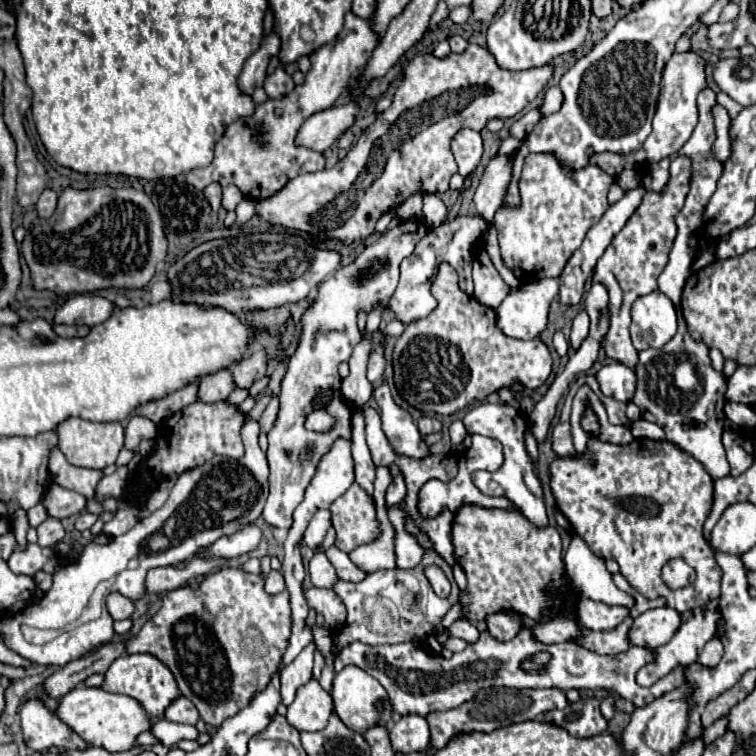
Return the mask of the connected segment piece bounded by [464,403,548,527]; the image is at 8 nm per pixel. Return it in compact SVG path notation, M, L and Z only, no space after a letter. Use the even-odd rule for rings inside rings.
M480 403L478 407L474 407L470 413L466 413L464 417L464 425L468 429L468 433L480 433L492 439L498 439L504 447L504 461L502 467L494 473L485 473L476 471L472 475L472 483L490 497L506 497L510 499L526 519L530 519L536 527L546 527L548 525L548 515L546 515L546 505L544 505L544 491L542 491L542 483L540 477L534 469L534 463L526 451L524 445L524 433L528 429L528 423L524 419L524 415L520 415L514 407L504 405L504 403Z

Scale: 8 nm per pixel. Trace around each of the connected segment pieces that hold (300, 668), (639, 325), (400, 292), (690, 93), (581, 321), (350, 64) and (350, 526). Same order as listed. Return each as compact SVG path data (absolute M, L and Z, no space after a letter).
M314 643L304 647L300 651L300 655L290 665L282 667L282 671L280 671L280 695L282 695L284 705L290 705L296 689L310 681L312 661L314 661Z
M652 291L632 305L630 335L638 351L650 347L664 347L676 333L676 309L672 301L660 293Z
M466 215L466 217L456 217L452 221L446 221L438 229L430 229L428 235L420 239L414 253L408 259L404 259L404 263L400 263L398 287L388 301L388 307L396 315L398 321L402 321L404 325L410 325L416 319L422 319L436 309L436 299L432 297L430 287L432 287L432 277L436 275L440 261L446 261L456 269L460 277L460 289L472 295L474 291L472 287L472 245L478 237L482 237L486 229L488 229L488 223L480 215L474 215L474 217Z
M692 51L674 53L662 73L662 89L660 89L658 109L656 109L656 115L652 121L652 133L648 135L644 145L630 157L596 157L596 155L592 155L590 163L600 167L602 171L608 171L608 175L612 175L616 179L624 169L634 169L636 165L646 165L646 163L658 163L660 159L674 155L690 139L690 135L698 123L696 97L704 87L706 87L704 61Z
M580 311L572 323L572 331L570 331L570 347L572 349L578 349L580 343L584 341L584 337L588 335L588 327L590 327L590 319L588 319L588 313L586 311Z
M348 11L344 29L338 33L338 37L310 55L312 69L308 71L306 81L298 85L290 95L282 99L268 99L266 103L258 105L254 115L230 123L222 139L216 143L214 161L208 167L192 169L188 173L188 183L200 191L214 181L222 187L234 183L244 193L244 197L256 201L272 197L300 173L324 169L322 153L296 147L294 137L304 119L334 105L334 101L348 87L354 73L370 59L376 45L378 35L372 31L372 21L360 19L358 15L352 15L352 11Z
M352 483L350 489L330 505L330 513L338 549L350 553L354 547L376 539L378 521L374 501L358 483Z

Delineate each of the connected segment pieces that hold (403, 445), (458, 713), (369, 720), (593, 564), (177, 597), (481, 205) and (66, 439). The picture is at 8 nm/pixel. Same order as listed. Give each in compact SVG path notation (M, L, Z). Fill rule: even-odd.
M382 383L374 391L374 399L380 407L382 431L388 437L388 441L392 443L392 449L396 453L408 455L412 459L428 457L430 449L422 441L418 427L414 425L412 417L392 401L392 395L390 395L390 389L388 389L386 383Z
M488 687L482 689L474 699L462 703L456 709L448 711L436 711L428 713L426 721L430 725L430 745L434 749L442 749L450 737L458 733L470 733L470 731L482 731L490 733L500 727L508 727L512 723L522 723L522 721L540 721L542 715L548 709L564 709L564 691L560 689L506 689L506 687Z
M344 667L342 671L336 673L334 681L332 681L332 703L334 703L334 713L354 731L368 731L370 727L378 725L386 725L390 721L392 715L392 707L390 707L390 699L388 693L384 691L384 687L366 671L362 671L360 667Z
M572 535L572 541L564 553L564 567L570 591L578 597L588 597L608 605L634 605L634 599L612 583L612 575L606 571L604 561L596 557L578 535Z
M224 567L206 575L196 585L184 585L162 595L160 611L136 635L126 637L124 649L128 655L150 653L160 659L172 671L180 687L180 695L194 703L200 719L212 727L218 727L224 719L244 709L276 675L282 655L288 647L290 627L292 611L288 591L268 595L264 591L264 581L258 575L246 573L240 567Z
M494 155L476 189L474 209L478 209L478 213L484 215L484 219L488 219L490 225L494 221L494 213L502 205L502 197L510 183L510 169L512 161L508 155Z
M70 417L62 421L56 427L56 435L58 435L58 449L66 455L68 463L88 469L104 469L108 465L114 465L124 445L124 429L120 423L92 423L80 417Z

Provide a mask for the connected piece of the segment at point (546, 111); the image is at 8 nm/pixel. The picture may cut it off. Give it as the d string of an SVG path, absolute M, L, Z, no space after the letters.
M550 87L550 89L544 93L544 101L542 101L542 105L538 107L538 111L540 111L542 115L552 115L552 113L556 113L556 111L560 109L560 105L562 105L562 93L560 93L560 89L558 89L558 87Z

